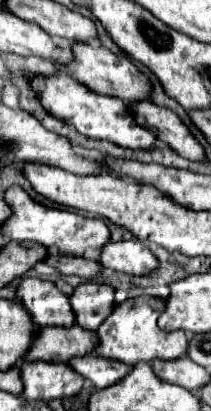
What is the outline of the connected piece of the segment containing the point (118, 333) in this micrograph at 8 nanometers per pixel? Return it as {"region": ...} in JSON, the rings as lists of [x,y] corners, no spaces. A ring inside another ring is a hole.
{"region":[[[136,296],[122,304],[116,304],[112,314],[100,324],[96,334],[100,336],[100,346],[96,346],[96,356],[114,358],[124,364],[134,366],[136,362],[152,362],[154,358],[174,360],[186,352],[188,338],[186,332],[164,332],[158,328],[156,320],[164,312],[164,300],[156,296]]]}

